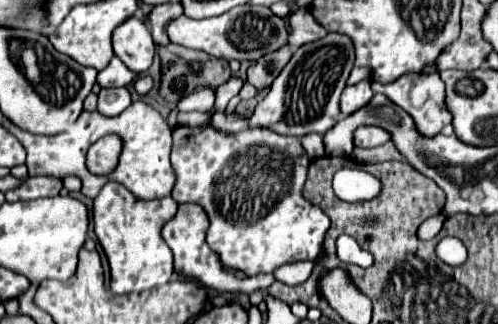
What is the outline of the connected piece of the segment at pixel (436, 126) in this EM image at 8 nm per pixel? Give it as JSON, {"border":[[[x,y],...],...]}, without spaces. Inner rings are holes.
{"border":[[[408,73],[406,77],[400,77],[398,81],[394,81],[390,85],[372,83],[372,91],[384,93],[390,101],[394,101],[398,107],[404,109],[414,119],[414,125],[422,137],[438,135],[442,131],[442,127],[452,121],[452,117],[444,105],[444,84],[438,73],[431,75]]]}

